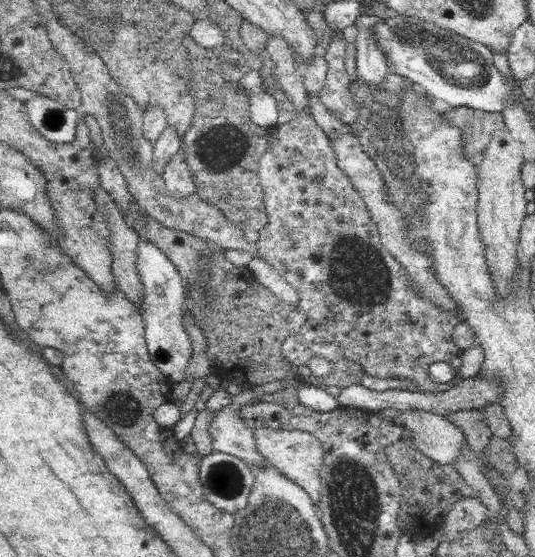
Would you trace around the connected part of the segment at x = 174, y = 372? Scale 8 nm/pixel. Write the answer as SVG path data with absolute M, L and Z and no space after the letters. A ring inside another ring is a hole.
M139 239L136 258L137 272L141 274L144 288L140 312L144 321L149 356L171 383L181 382L184 380L184 371L192 356L192 342L181 318L184 303L183 278L174 263L168 259L168 255L162 253L153 242Z

